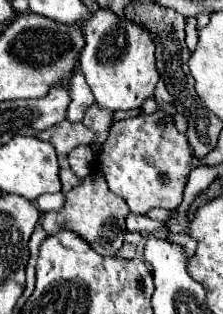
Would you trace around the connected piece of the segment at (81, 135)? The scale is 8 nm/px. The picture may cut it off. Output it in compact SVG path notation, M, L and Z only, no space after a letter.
M62 121L56 127L50 127L46 131L36 133L36 137L42 139L42 141L52 143L56 153L58 153L58 157L66 157L76 145L80 145L80 143L88 145L92 141L94 133L90 129L86 129L82 123L74 123L72 125L68 121Z

